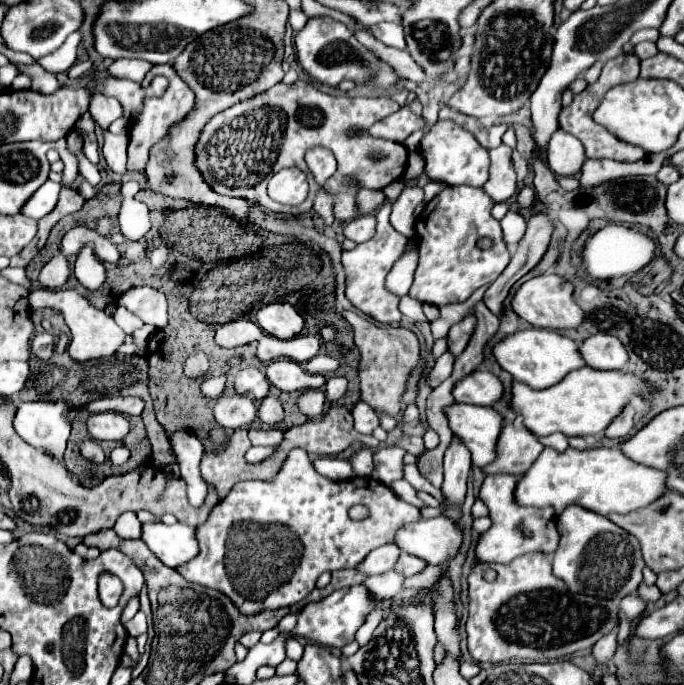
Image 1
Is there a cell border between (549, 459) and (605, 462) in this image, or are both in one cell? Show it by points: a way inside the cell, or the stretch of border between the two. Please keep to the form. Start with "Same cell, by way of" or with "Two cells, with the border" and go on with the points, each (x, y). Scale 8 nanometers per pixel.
Same cell, by way of (577, 457)

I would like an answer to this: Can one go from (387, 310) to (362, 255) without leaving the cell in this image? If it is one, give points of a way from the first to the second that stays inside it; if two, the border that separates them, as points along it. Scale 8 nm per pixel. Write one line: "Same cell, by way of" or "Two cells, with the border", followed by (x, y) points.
Same cell, by way of (376, 280)

